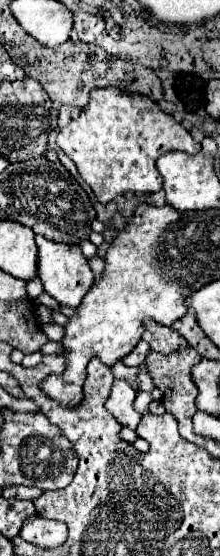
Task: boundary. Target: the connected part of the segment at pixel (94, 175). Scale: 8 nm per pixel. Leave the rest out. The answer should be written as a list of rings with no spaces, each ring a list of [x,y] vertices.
[[[117,87],[93,89],[89,105],[77,119],[65,125],[57,135],[57,145],[75,163],[81,179],[91,187],[101,203],[113,201],[125,193],[155,193],[163,181],[155,161],[169,151],[197,153],[201,145],[169,113],[161,111],[145,95],[123,93]]]

